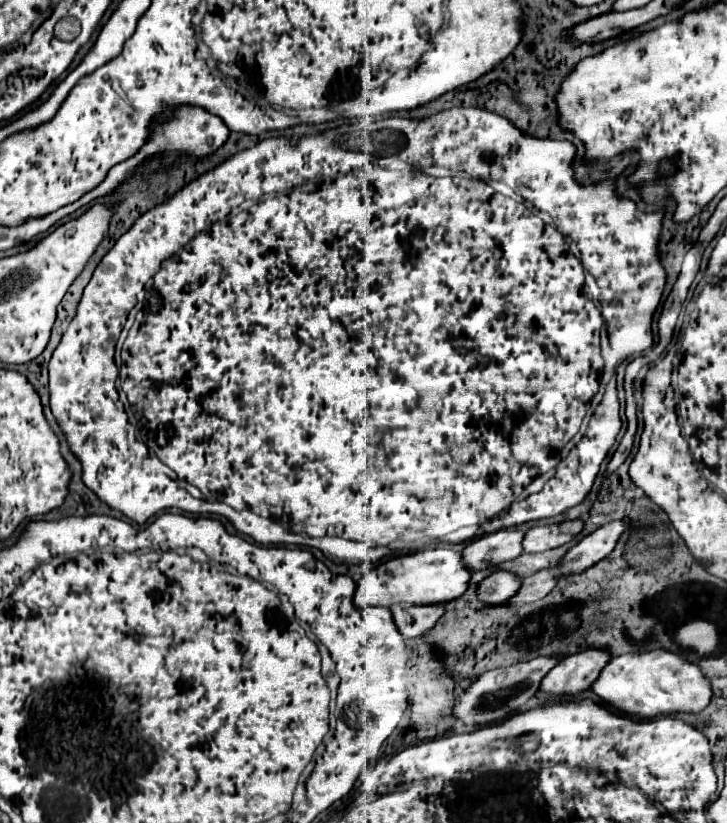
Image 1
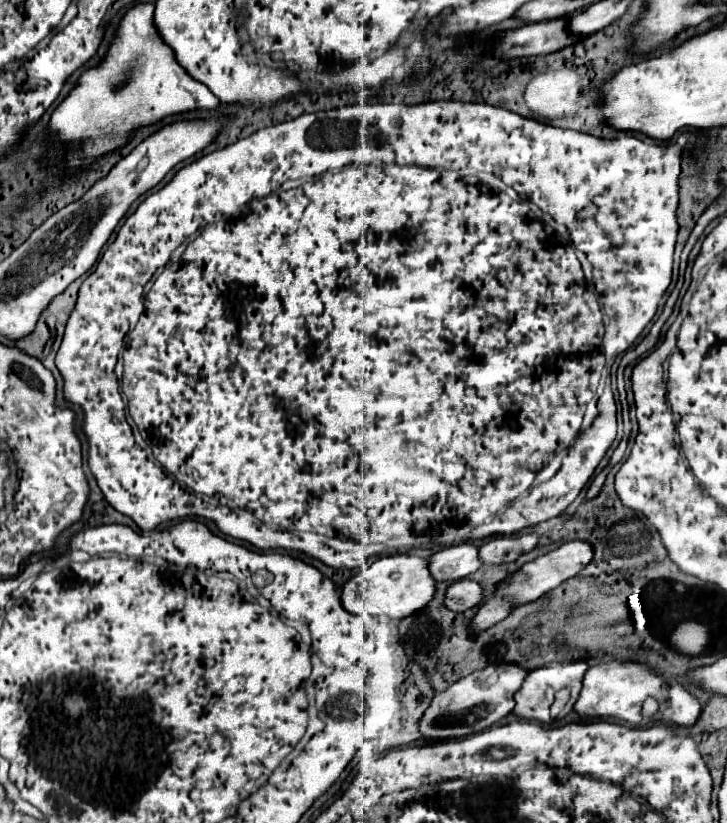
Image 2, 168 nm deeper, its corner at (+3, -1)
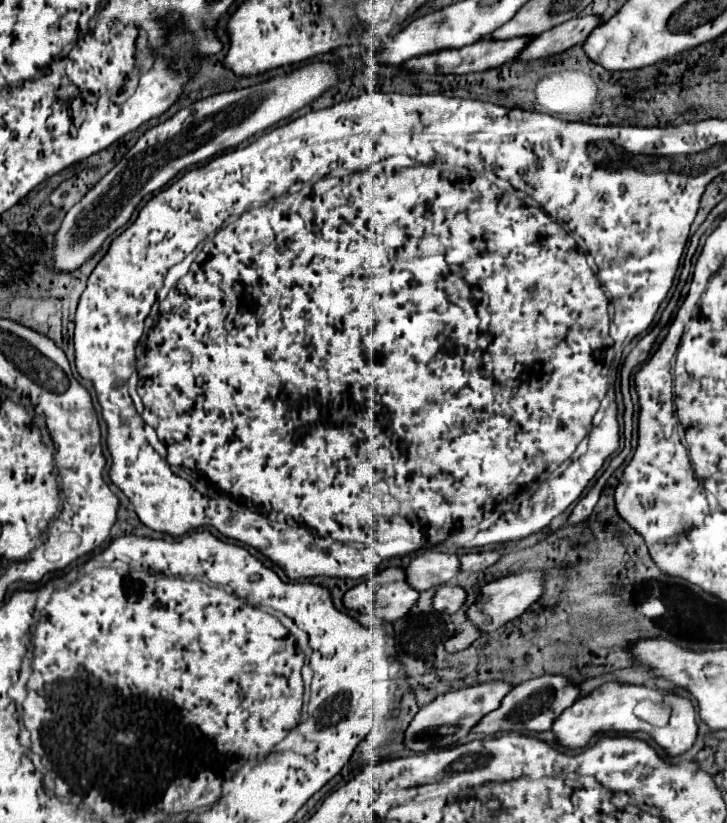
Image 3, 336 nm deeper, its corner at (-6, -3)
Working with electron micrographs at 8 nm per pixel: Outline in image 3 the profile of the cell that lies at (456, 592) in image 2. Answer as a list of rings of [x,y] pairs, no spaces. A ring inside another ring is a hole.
[[[442,586],[434,596],[434,610],[444,614],[454,614],[466,602],[466,590],[462,586]]]

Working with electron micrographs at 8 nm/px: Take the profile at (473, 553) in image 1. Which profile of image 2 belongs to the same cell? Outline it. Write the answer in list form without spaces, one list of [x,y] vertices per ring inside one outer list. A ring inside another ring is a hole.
[[[471,544],[443,548],[429,556],[429,572],[437,582],[457,582],[481,566],[479,552]]]

